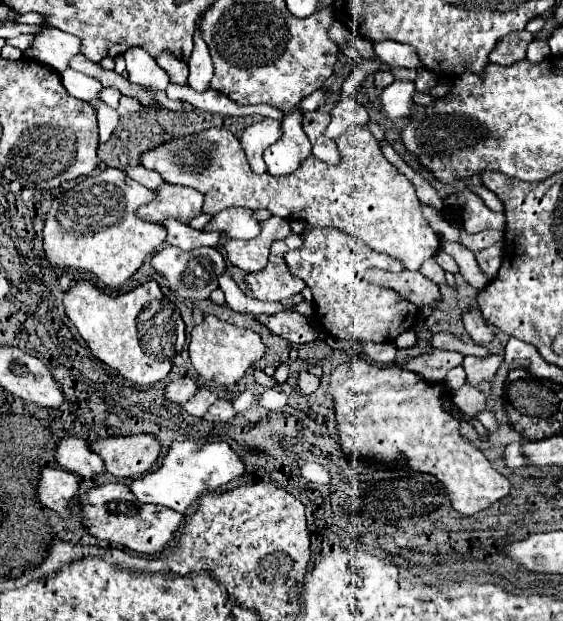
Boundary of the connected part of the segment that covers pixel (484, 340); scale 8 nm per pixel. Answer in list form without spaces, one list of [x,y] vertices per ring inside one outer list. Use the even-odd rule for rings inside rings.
[[[474,307],[470,313],[464,313],[464,327],[472,337],[472,341],[478,345],[488,345],[494,337],[494,331],[480,319],[478,307]]]

